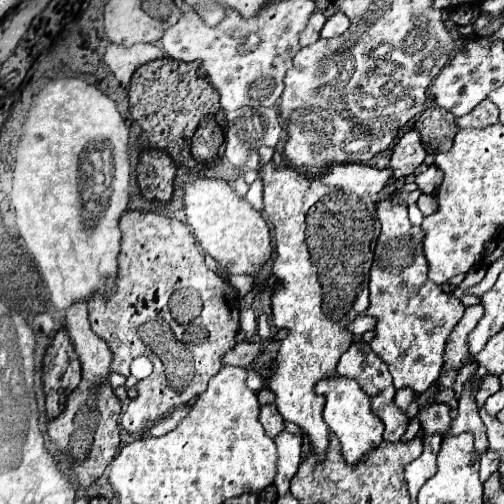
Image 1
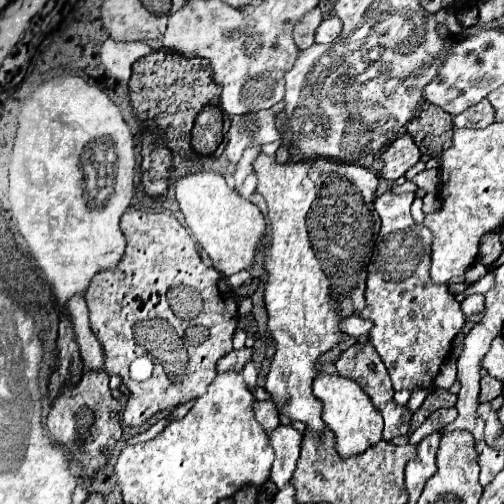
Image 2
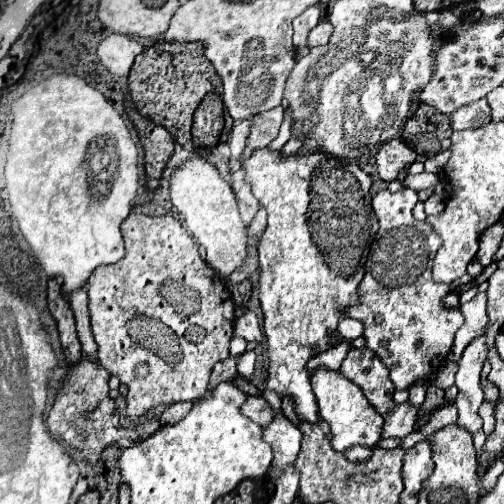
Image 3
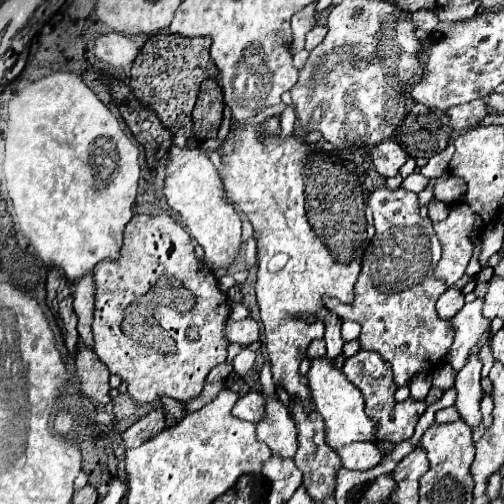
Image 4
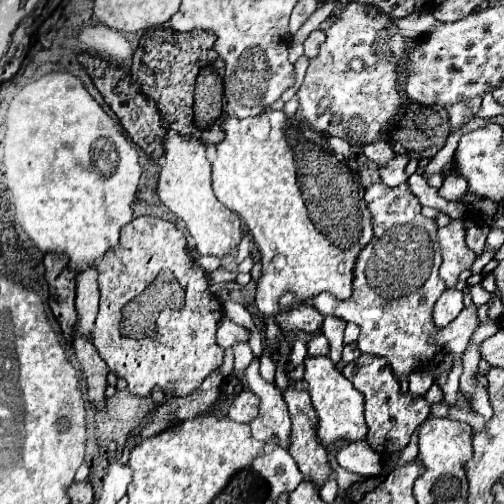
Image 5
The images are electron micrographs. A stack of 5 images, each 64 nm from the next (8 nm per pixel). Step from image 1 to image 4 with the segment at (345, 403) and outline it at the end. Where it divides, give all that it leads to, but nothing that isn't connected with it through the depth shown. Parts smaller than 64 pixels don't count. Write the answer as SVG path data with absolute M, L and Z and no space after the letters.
M316 358L310 360L310 370L306 374L310 392L312 392L312 402L314 408L318 410L318 414L324 418L324 428L326 428L326 444L334 450L352 444L352 442L372 442L374 440L374 430L376 430L376 422L368 420L366 412L364 412L364 398L362 392L346 380L346 376L342 374L340 368L332 366L332 362L328 362L326 358Z

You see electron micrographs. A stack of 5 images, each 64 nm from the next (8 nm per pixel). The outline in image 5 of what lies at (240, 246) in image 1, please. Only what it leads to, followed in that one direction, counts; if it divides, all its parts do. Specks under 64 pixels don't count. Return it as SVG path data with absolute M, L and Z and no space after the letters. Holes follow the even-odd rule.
M168 134L164 138L164 154L158 166L160 166L160 176L156 186L158 198L162 200L164 206L168 206L168 210L174 216L178 216L186 224L192 238L196 240L196 250L200 254L222 258L232 248L236 248L242 238L240 218L232 210L228 210L224 204L220 204L212 192L210 162L206 160L204 144L196 138L184 140L180 134ZM172 174L180 174L180 176L172 178ZM198 228L200 228L200 234L198 234Z

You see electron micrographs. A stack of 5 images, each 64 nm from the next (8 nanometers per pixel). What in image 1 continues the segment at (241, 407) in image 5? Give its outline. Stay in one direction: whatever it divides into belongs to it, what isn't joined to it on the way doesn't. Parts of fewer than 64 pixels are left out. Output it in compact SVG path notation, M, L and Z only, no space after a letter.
M274 404L260 406L260 422L270 438L274 438L276 434L280 434L284 430L284 418L280 416L280 412L276 410Z

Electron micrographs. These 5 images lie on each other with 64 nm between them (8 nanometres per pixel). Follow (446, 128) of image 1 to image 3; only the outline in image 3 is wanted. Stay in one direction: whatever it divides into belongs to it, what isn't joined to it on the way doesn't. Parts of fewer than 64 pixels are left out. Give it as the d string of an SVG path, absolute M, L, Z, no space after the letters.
M420 104L404 122L400 140L404 140L416 154L434 156L450 148L450 118L428 104Z

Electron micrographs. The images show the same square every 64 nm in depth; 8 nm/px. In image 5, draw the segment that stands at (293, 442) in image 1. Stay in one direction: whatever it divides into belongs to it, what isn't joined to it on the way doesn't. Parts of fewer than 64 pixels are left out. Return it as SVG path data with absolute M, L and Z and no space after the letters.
M252 360L252 364L244 370L248 388L260 398L258 406L258 416L250 422L252 438L264 442L270 440L272 436L280 438L280 446L288 448L288 432L290 432L290 416L288 416L288 406L284 404L280 388L276 388L274 382L266 382L260 372L258 372L260 360Z

